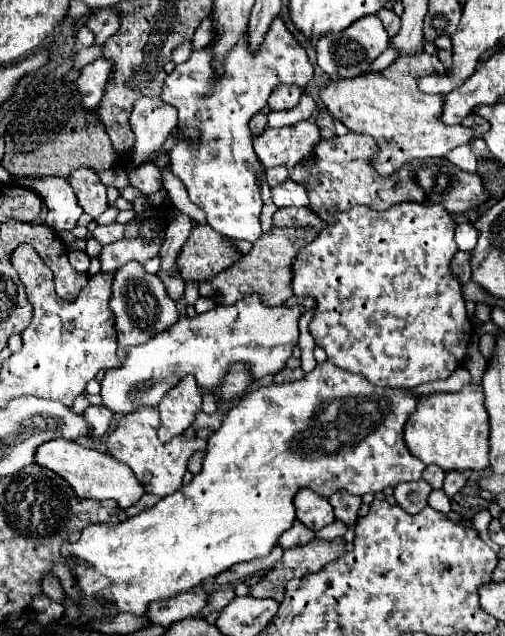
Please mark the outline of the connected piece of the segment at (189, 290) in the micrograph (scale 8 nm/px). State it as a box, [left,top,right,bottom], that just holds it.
[180,281,200,313]

